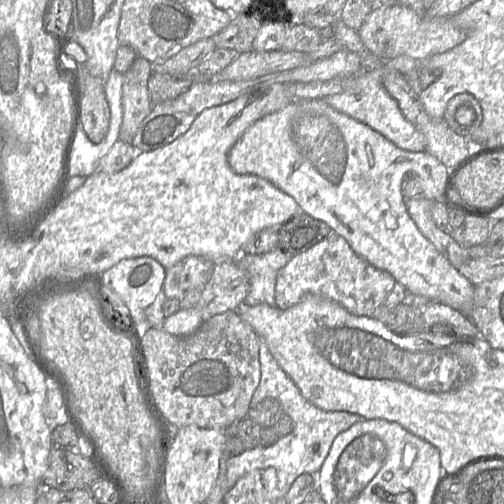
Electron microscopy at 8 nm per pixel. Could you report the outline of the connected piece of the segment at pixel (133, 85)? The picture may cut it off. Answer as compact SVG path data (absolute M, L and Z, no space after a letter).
M138 56L124 74L122 86L123 121L120 139L128 143L145 117L152 111L154 103L148 90L148 80L152 74L152 63Z

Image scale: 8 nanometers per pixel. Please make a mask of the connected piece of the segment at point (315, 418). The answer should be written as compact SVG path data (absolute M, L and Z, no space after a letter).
M259 339L259 363L261 378L252 396L251 406L255 406L266 398L276 399L282 405L284 413L294 421L294 429L289 435L279 437L271 446L259 445L246 449L237 456L230 456L227 460L227 492L245 474L274 468L277 476L265 481L265 487L269 498L276 503L279 499L285 498L292 484L301 474L320 471L335 438L363 418L346 411L324 411L306 400L295 383L280 367L263 339Z

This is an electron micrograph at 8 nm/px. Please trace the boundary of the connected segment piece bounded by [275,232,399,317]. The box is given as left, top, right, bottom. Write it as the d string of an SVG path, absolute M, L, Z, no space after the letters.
M331 232L309 250L294 255L279 271L275 286L275 305L288 309L305 296L313 295L339 303L356 316L374 317L374 312L399 285L383 271L358 255L342 236Z

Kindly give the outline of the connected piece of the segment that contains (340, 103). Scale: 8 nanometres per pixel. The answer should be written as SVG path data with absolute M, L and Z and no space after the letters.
M380 69L360 71L353 76L343 77L343 92L313 99L324 99L335 110L370 126L403 150L425 152L425 136L404 117L396 100L387 92Z

